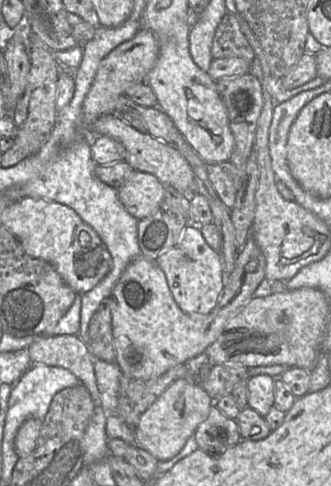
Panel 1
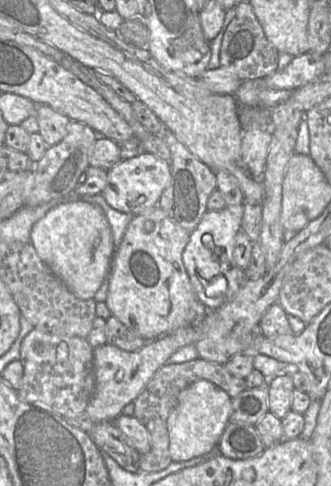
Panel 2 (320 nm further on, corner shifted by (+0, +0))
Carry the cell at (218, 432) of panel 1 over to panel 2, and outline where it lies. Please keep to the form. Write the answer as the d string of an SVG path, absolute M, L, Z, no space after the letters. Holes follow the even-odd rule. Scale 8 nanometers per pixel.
M229 422L216 451L233 460L244 460L261 455L265 449L254 425Z

